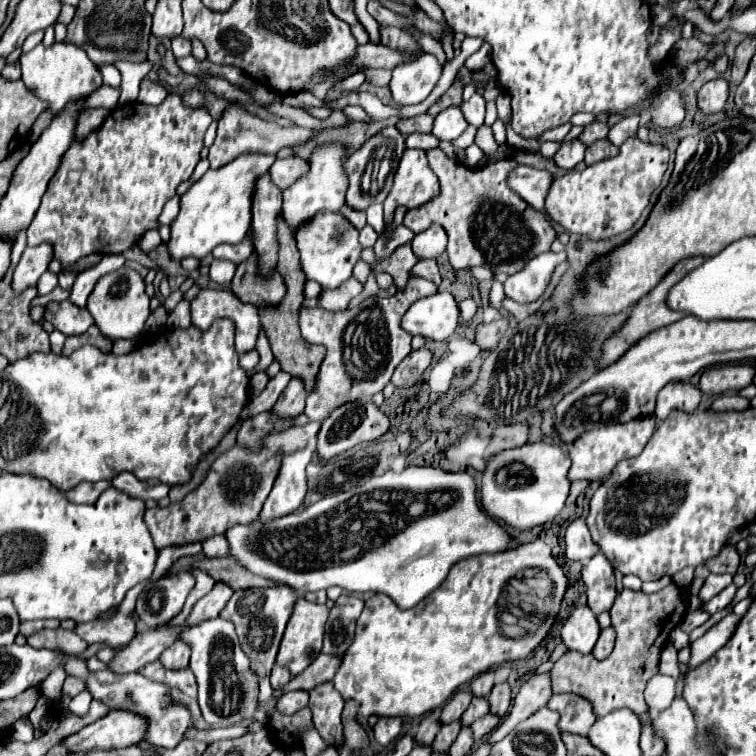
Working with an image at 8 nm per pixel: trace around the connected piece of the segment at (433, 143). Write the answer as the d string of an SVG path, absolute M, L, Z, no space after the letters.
M412 133L406 137L406 149L434 149L438 147L438 139L430 133Z

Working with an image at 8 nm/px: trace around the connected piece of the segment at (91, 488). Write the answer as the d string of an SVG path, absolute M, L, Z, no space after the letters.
M98 481L98 483L78 483L70 491L64 493L64 497L70 503L94 503L98 495L108 489L108 481Z

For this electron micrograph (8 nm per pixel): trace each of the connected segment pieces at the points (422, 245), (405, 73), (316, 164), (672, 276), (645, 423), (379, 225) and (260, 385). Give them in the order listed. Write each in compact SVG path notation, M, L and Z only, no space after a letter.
M432 225L418 233L412 241L412 249L420 259L436 259L446 251L446 231L440 225Z
M424 53L420 59L396 65L392 69L390 91L398 105L422 103L442 75L442 67L434 55Z
M326 145L326 147L316 149L310 161L310 171L284 191L282 215L292 231L300 229L304 223L312 221L316 215L338 211L344 205L344 195L348 189L348 177L344 173L344 153L346 151L340 145Z
M704 255L682 259L682 261L662 279L662 283L660 283L658 287L654 287L644 299L640 299L640 303L636 303L636 305L632 307L632 313L630 313L630 317L628 317L628 323L620 329L620 335L608 339L608 343L606 343L606 347L604 347L604 359L600 359L600 365L602 365L602 367L604 367L604 365L608 367L608 365L616 363L636 341L640 341L640 339L646 337L648 333L652 333L652 331L656 331L656 329L660 329L660 327L666 327L666 325L670 325L670 323L674 323L674 321L678 321L678 319L684 317L684 315L680 315L678 311L672 311L672 309L666 305L666 295L668 295L670 287L674 287L684 275L688 275L692 269L696 269L698 265L702 265L706 259L708 259L708 257L704 257Z
M644 417L644 419L636 419L632 423L612 423L608 427L584 431L584 435L580 435L580 439L576 439L572 449L568 451L568 457L572 461L568 481L578 481L578 479L602 481L602 479L606 479L610 475L610 471L622 459L640 455L640 451L644 449L644 445L648 443L648 439L654 433L654 421L656 421L654 417Z
M376 205L376 207L368 207L366 211L366 217L368 217L368 225L372 225L376 229L376 233L380 235L382 229L384 229L384 219L382 219L382 205Z
M256 373L256 375L252 375L250 387L248 387L250 399L252 399L252 397L258 397L258 395L264 391L266 383L268 383L268 375L266 375L266 373Z

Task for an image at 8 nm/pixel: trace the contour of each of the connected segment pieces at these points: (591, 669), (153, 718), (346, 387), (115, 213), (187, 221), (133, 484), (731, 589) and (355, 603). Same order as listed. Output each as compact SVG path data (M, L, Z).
M670 585L658 593L644 593L622 589L616 597L610 617L616 631L616 647L604 659L598 661L592 655L580 655L576 651L566 651L552 667L550 681L554 693L574 693L592 703L598 717L608 715L614 709L628 707L636 715L648 711L644 701L644 687L650 677L658 673L662 647L668 643L670 631L680 623L688 609L688 593L676 585Z
M76 657L68 659L64 663L64 669L68 675L76 675L76 677L86 679L86 685L88 685L88 691L92 693L92 697L98 699L100 703L104 703L108 707L108 711L120 709L120 711L130 711L130 713L144 717L148 727L146 727L146 735L142 737L142 741L146 741L146 743L172 749L184 739L186 727L194 725L188 707L182 701L176 701L170 693L170 687L164 683L150 681L150 679L142 677L140 673L136 673L136 675L108 675L108 671L90 673L86 669L86 663Z
M410 277L406 287L388 299L364 299L358 307L344 311L326 309L302 309L300 329L308 343L318 343L328 349L324 363L320 365L316 389L306 399L306 415L310 421L324 421L336 407L356 401L370 399L374 393L382 391L398 367L400 359L410 353L410 335L400 331L400 319L404 311L420 297L436 293L436 285L422 279Z
M170 93L166 101L158 107L128 103L118 109L116 117L108 117L100 131L94 131L84 143L72 143L62 159L56 175L42 197L42 205L28 227L28 245L50 243L54 247L54 257L64 263L62 269L72 267L78 259L90 253L124 253L134 247L142 235L150 229L158 229L158 217L164 203L176 195L176 187L190 179L194 167L200 161L202 139L212 123L206 109L184 107L178 93Z
M246 153L220 169L206 171L182 195L180 213L176 221L170 225L172 229L172 239L168 243L170 257L178 261L184 257L204 259L220 243L240 243L240 239L244 239L250 229L252 193L254 193L256 181L270 171L274 161L276 161L276 155Z
M118 473L110 483L112 483L114 489L124 491L124 493L128 493L128 495L132 495L132 497L138 497L138 499L142 499L142 501L148 499L148 489L150 489L148 483L136 479L132 473Z
M732 583L732 585L728 585L720 595L716 595L714 599L710 599L708 603L704 603L704 609L708 611L708 613L716 613L716 611L722 611L732 599L734 599L734 595L736 595L736 591L738 591L738 587Z
M342 595L336 601L326 621L324 645L320 653L342 655L348 649L348 643L352 643L352 635L356 629L356 619L362 609L364 609L364 601L352 595Z

